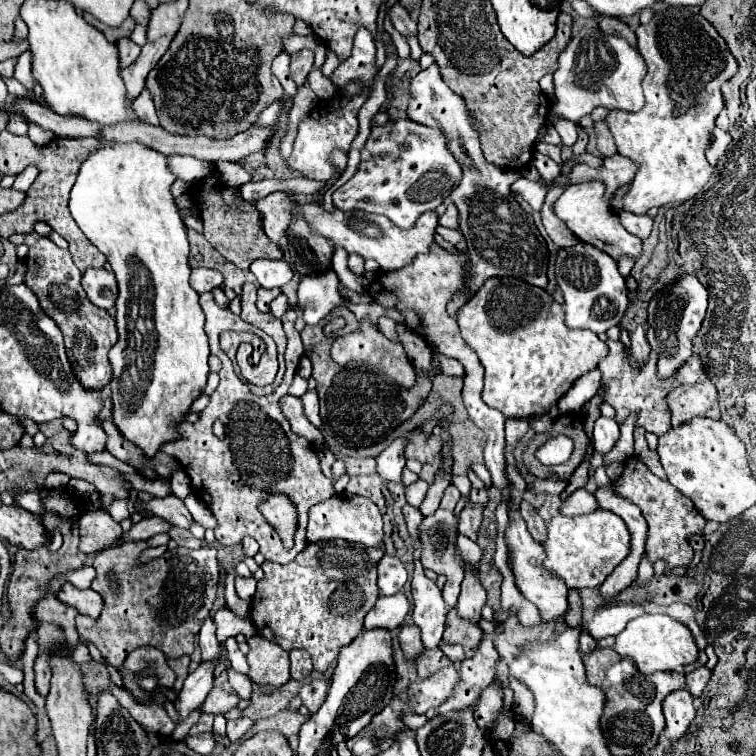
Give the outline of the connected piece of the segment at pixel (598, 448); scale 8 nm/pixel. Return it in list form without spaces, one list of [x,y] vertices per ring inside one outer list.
[[[599,416],[593,430],[593,450],[597,454],[607,454],[619,438],[619,424],[611,418]]]

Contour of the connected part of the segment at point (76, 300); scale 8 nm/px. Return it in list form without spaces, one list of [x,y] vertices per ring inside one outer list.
[[[31,232],[29,236],[15,234],[9,238],[9,242],[29,246],[29,254],[25,258],[25,284],[37,294],[43,312],[51,316],[61,328],[69,362],[81,384],[87,388],[103,388],[109,384],[113,372],[107,360],[107,352],[117,342],[115,318],[87,300],[81,288],[81,272],[75,268],[69,250],[57,248],[49,238],[43,238],[37,232]]]

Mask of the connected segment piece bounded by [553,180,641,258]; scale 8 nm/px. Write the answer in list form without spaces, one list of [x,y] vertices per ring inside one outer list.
[[[589,180],[589,182],[565,188],[563,194],[557,198],[557,202],[553,204],[553,212],[567,224],[567,228],[581,242],[587,242],[587,244],[607,252],[613,258],[617,258],[621,254],[639,258],[639,254],[641,254],[641,240],[637,236],[629,234],[623,228],[623,224],[619,222],[617,212],[607,204],[607,200],[605,200],[605,184],[603,182]]]

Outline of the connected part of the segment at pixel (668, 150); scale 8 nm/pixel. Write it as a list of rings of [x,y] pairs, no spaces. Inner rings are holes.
[[[667,8],[655,12],[647,24],[641,24],[637,30],[637,50],[647,62],[647,76],[643,78],[645,90],[645,106],[641,112],[609,112],[607,126],[615,138],[617,150],[621,156],[639,162],[641,168],[631,182],[631,190],[623,198],[623,208],[633,214],[647,214],[651,208],[659,208],[669,202],[685,202],[693,198],[713,174],[713,166],[705,158],[705,148],[711,140],[711,132],[715,128],[715,120],[723,110],[721,86],[737,72],[737,62],[727,50],[725,40],[717,34],[717,30],[699,14],[691,14],[689,10]]]

